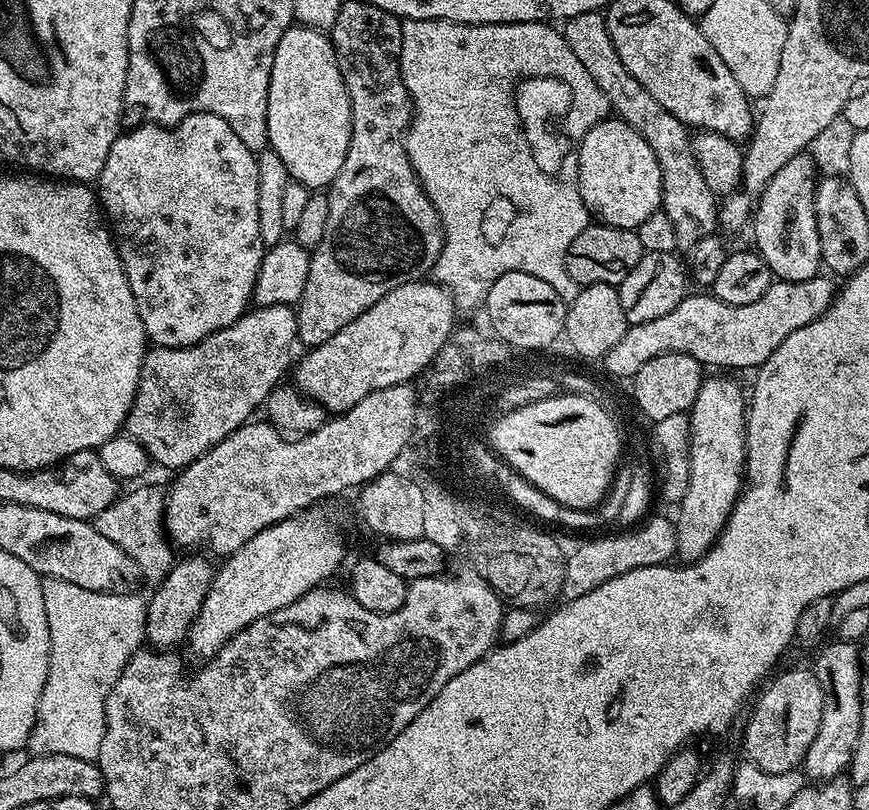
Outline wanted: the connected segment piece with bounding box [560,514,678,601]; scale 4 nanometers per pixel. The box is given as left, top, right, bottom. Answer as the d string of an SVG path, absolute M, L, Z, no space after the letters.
M649 515L627 530L618 530L613 536L600 536L597 540L588 540L567 553L564 562L564 581L560 587L560 596L565 601L582 598L590 590L598 590L602 582L618 578L618 574L630 574L642 566L658 566L669 563L676 556L678 534L676 525L664 516Z

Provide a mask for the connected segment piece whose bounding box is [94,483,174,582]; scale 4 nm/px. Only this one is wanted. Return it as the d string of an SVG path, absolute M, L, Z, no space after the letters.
M141 483L132 493L121 495L102 514L95 518L98 534L106 534L110 542L117 544L132 561L137 569L151 582L163 580L165 574L172 568L174 555L173 545L165 531L165 499L166 492L162 487L155 488L152 484Z

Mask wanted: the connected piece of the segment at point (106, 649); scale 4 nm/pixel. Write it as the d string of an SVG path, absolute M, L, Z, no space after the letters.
M49 576L44 580L42 602L46 602L46 622L50 626L50 658L46 686L42 686L42 698L36 711L36 724L26 745L31 755L74 754L74 758L94 761L98 758L106 730L106 698L114 682L118 682L126 662L130 662L135 652L141 651L146 640L148 601L128 591L132 590L95 592L82 590L82 586L74 586L74 582L62 582L62 578Z

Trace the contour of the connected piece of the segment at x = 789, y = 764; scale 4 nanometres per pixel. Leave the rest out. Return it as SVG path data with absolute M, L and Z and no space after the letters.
M811 667L792 668L772 681L767 681L768 689L755 697L756 705L748 716L748 725L744 728L744 752L751 763L770 774L782 774L799 769L804 762L806 750L810 750L810 742L814 742L814 734L818 734L818 726L822 722L822 690L816 681L816 673Z

